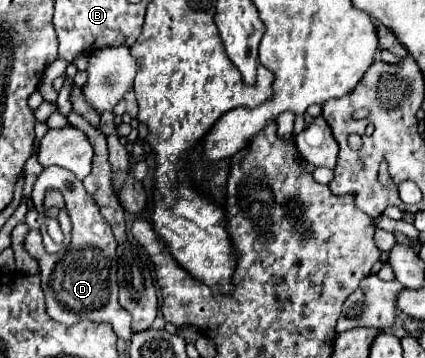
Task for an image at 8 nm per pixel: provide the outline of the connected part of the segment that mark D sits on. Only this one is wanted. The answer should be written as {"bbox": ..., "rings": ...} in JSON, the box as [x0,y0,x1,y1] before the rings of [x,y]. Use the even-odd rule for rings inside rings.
{"bbox":[25,167,133,341],"rings":[[[61,167],[43,169],[31,194],[34,206],[42,206],[40,199],[44,198],[49,188],[59,189],[63,193],[73,229],[71,243],[67,245],[67,249],[61,249],[59,253],[45,253],[39,231],[29,231],[25,239],[25,249],[33,259],[37,259],[41,269],[41,287],[45,293],[47,315],[51,315],[51,319],[63,325],[75,325],[81,319],[93,323],[109,323],[113,325],[117,337],[129,341],[133,335],[131,317],[129,311],[121,309],[117,301],[117,241],[113,237],[111,225],[101,217],[93,197],[83,189],[83,183],[73,173],[67,173]]]}

